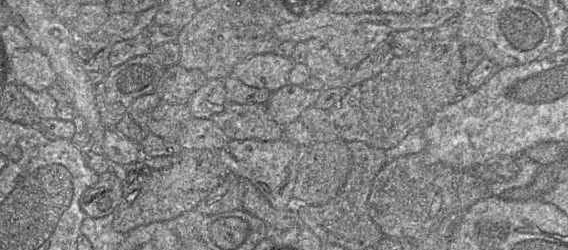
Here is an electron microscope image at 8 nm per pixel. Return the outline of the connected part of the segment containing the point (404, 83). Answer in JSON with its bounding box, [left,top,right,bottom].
[328,54,428,150]

